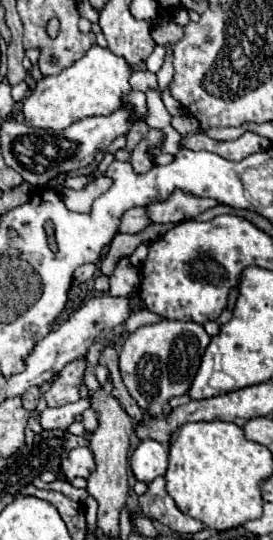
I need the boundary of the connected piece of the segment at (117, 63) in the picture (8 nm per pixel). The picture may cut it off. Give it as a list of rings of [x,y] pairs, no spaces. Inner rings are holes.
[[[94,45],[86,51],[86,57],[66,67],[60,75],[38,81],[32,95],[24,99],[24,117],[34,127],[62,131],[84,117],[112,115],[124,105],[124,95],[132,89],[128,83],[130,75],[132,69],[126,59],[114,55],[110,49]]]

